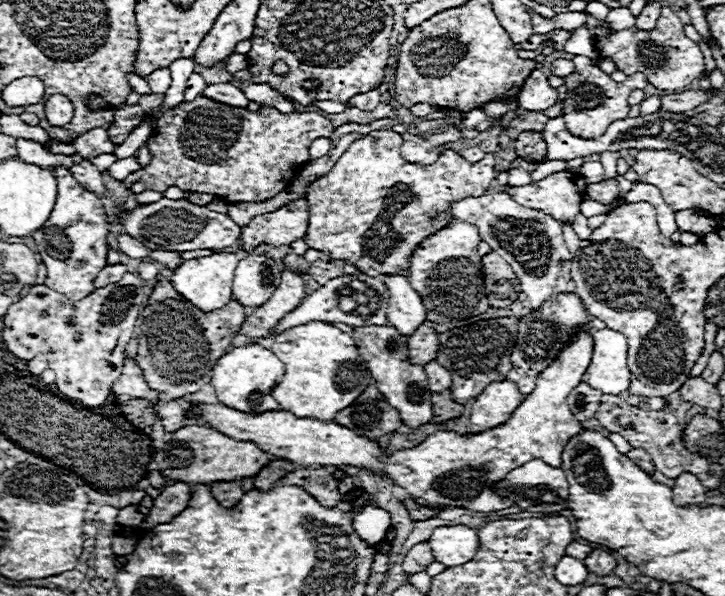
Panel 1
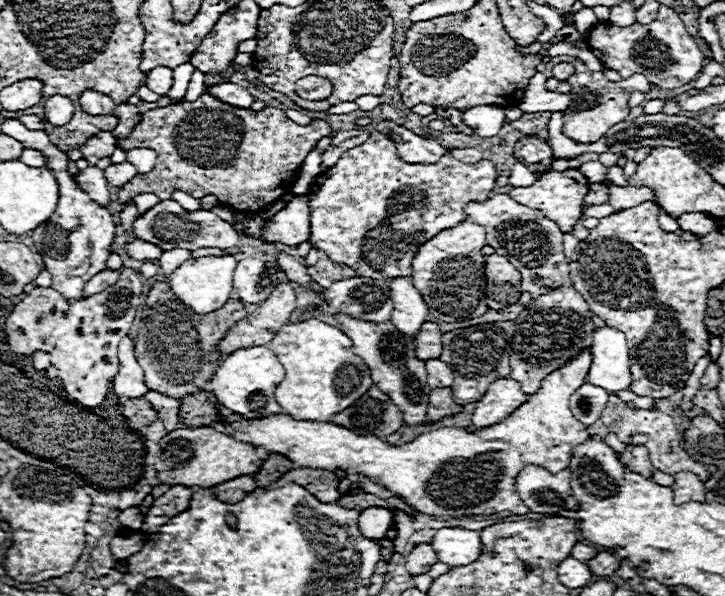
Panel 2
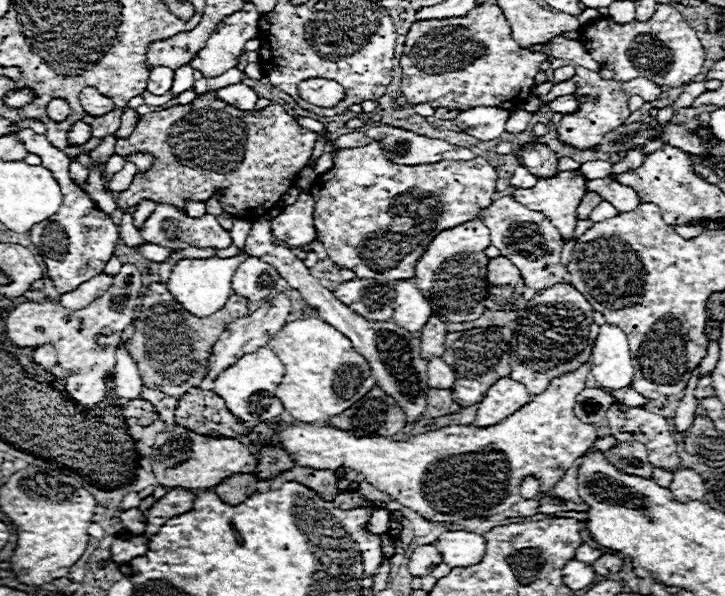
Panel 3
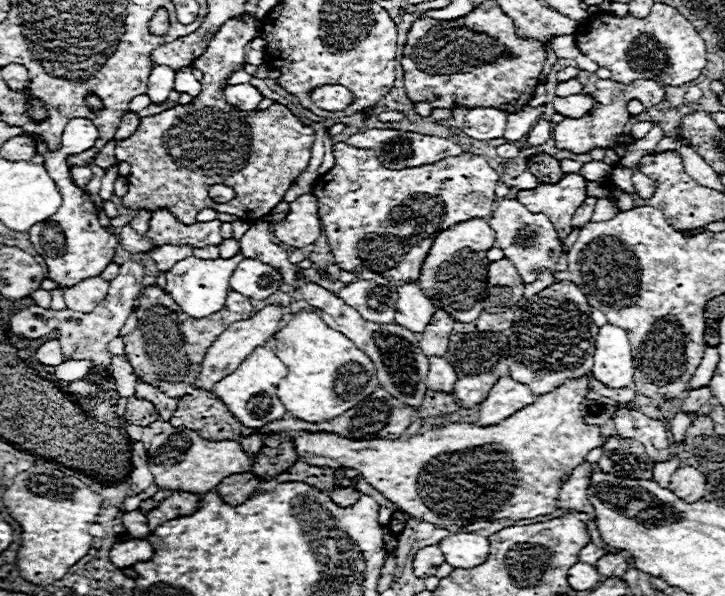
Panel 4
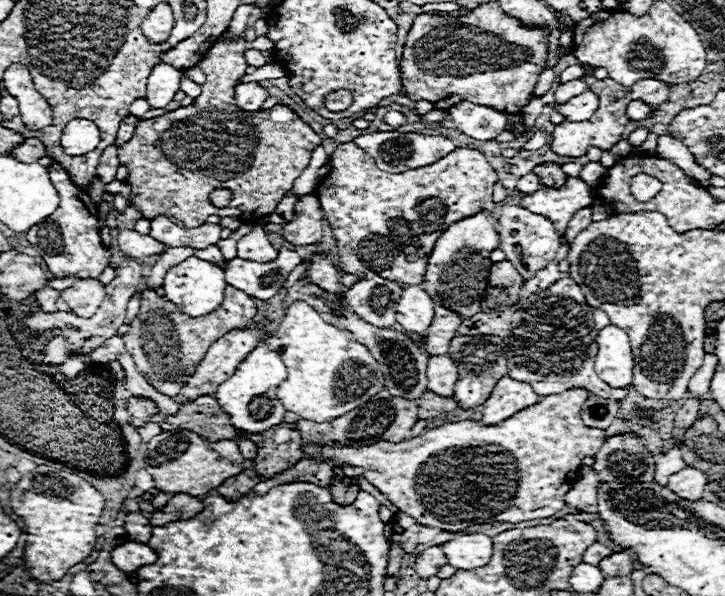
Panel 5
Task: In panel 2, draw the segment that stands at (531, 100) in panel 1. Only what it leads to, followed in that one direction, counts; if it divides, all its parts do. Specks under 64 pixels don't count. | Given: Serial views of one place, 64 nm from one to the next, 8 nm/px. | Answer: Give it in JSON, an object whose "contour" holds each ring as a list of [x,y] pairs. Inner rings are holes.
{"contour":[[[536,72],[524,94],[522,94],[522,100],[518,104],[518,108],[522,112],[562,112],[570,106],[570,98],[568,94],[560,94],[560,92],[550,92],[546,90],[546,76],[542,72]]]}

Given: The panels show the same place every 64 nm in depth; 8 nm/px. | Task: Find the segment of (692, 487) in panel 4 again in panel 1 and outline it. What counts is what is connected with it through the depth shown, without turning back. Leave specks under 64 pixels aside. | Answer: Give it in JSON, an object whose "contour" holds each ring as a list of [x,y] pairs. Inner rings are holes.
{"contour":[[[680,474],[674,484],[674,504],[676,506],[686,506],[686,504],[704,504],[706,500],[706,490],[700,484],[700,480],[694,474]]]}

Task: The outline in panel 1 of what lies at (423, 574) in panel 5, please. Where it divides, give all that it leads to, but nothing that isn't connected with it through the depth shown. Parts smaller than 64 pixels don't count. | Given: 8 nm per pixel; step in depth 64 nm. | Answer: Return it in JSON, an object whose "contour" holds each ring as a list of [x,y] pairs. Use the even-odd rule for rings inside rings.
{"contour":[[[420,542],[412,546],[410,552],[404,556],[402,568],[406,574],[416,574],[416,570],[426,570],[426,566],[432,562],[434,562],[434,556],[430,546],[426,546],[426,542]]]}

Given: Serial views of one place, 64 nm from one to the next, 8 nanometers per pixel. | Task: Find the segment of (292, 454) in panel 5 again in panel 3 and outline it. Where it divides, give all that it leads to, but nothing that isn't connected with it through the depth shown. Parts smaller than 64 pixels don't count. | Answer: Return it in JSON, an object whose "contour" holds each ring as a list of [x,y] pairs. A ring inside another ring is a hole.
{"contour":[[[264,446],[262,448],[262,458],[260,458],[254,474],[256,474],[258,480],[272,480],[272,478],[276,478],[276,474],[280,474],[284,470],[290,470],[292,466],[294,466],[294,458],[288,456],[282,448]]]}

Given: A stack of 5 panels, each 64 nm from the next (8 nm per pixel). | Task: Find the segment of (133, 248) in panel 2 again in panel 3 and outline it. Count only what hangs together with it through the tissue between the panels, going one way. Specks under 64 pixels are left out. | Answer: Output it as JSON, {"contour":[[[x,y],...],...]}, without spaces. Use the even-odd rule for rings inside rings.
{"contour":[[[142,244],[142,246],[138,246],[136,248],[136,252],[140,254],[140,256],[144,256],[144,258],[148,258],[148,260],[154,260],[154,262],[162,262],[172,250],[168,250],[168,248],[164,248],[164,246],[158,246],[158,244]]]}

